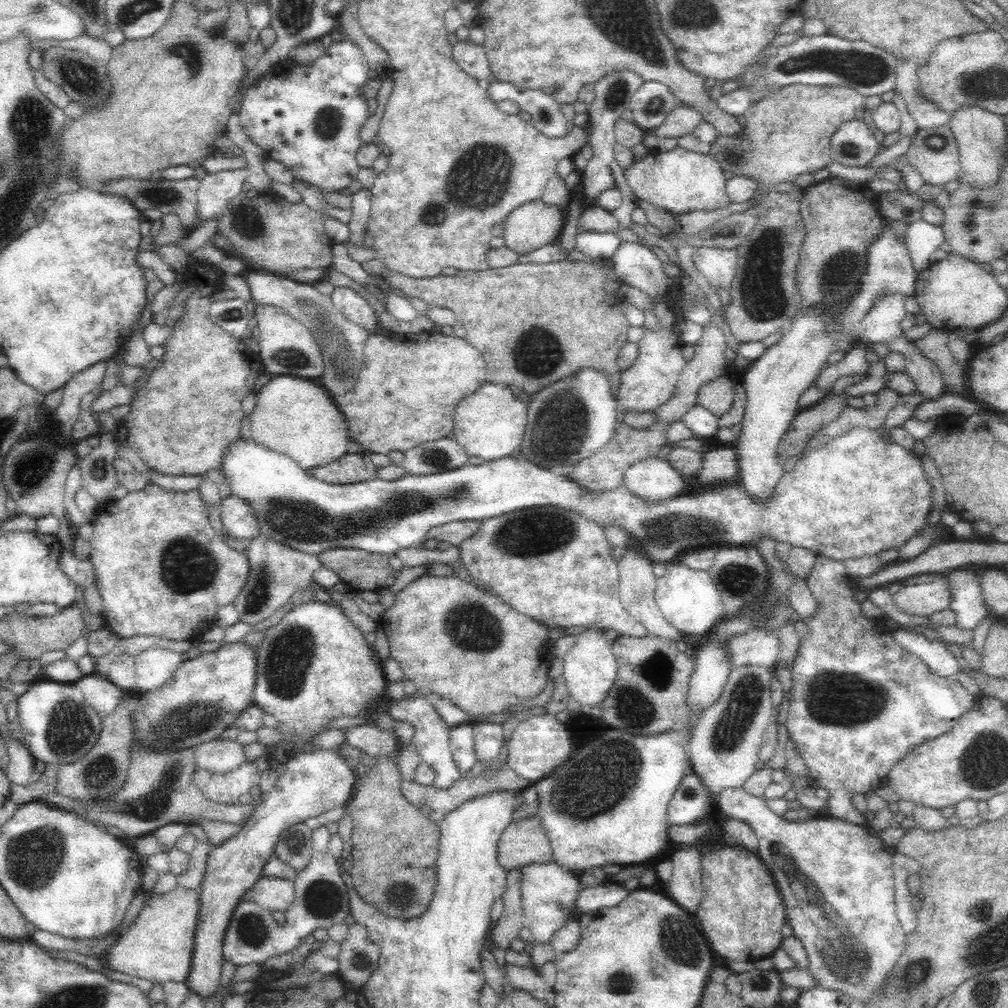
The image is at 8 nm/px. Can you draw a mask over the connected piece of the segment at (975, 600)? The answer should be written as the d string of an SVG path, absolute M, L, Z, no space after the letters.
M958 567L940 576L946 577L946 583L950 587L952 602L948 608L956 613L956 627L962 631L974 631L982 622L981 619L991 616L990 610L984 603L979 575L972 570Z

